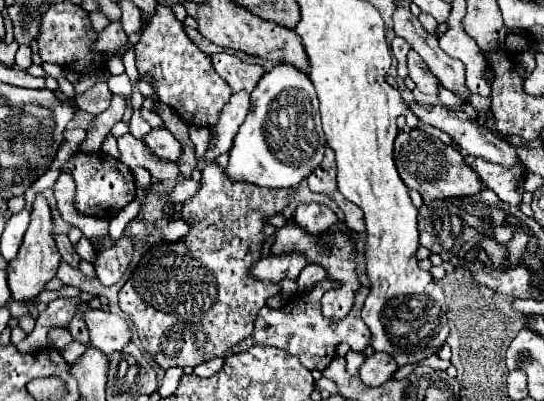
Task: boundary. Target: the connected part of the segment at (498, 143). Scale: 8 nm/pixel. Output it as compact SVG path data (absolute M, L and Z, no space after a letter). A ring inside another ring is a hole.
M412 104L410 106L412 112L424 120L426 124L430 126L436 126L440 130L444 130L452 140L458 142L458 146L462 148L462 152L470 154L470 156L476 156L476 158L484 158L486 162L494 162L494 164L500 164L500 166L506 166L506 168L512 168L520 162L518 158L518 152L512 144L508 144L504 138L492 134L486 126L478 124L476 120L472 120L464 110L452 110L452 108L444 108L444 106L422 106L422 104Z

